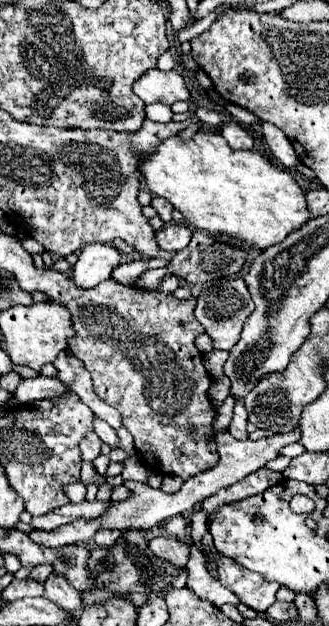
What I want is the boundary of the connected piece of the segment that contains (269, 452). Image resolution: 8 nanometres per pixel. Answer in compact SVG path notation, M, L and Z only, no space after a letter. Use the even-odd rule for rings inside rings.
M294 428L292 432L286 432L286 434L274 434L274 436L268 436L268 438L260 438L260 440L236 440L228 430L224 430L222 434L216 436L216 446L218 446L218 454L220 454L220 460L214 468L198 474L198 476L192 476L190 480L184 482L184 486L174 492L174 494L166 494L162 490L154 490L150 488L148 484L140 484L140 482L132 482L128 488L132 490L132 496L122 500L122 502L112 502L104 514L100 514L98 518L90 518L90 520L74 520L70 524L64 524L56 530L32 530L28 534L28 538L36 544L42 544L42 546L48 546L48 548L56 548L56 546L64 546L64 544L76 544L76 542L88 542L92 540L92 536L98 532L98 530L126 530L126 528L144 528L144 530L150 530L152 526L172 518L172 516L178 516L182 512L190 512L194 508L194 504L200 504L204 498L216 494L218 490L222 488L228 488L232 484L236 484L238 480L242 480L244 476L256 472L258 468L262 468L266 462L274 460L280 456L280 450L288 444L298 442L300 440L300 428Z

